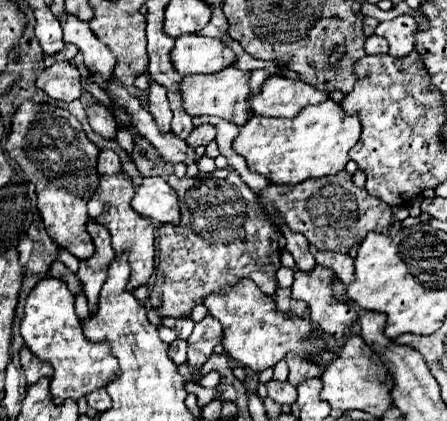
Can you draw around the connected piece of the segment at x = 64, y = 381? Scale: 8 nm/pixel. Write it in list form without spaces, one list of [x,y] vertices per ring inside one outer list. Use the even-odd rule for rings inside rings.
[[[55,277],[41,279],[29,293],[25,303],[25,315],[21,321],[21,337],[25,345],[43,361],[49,361],[55,369],[51,379],[53,403],[61,405],[65,399],[77,401],[97,387],[107,385],[119,373],[117,359],[111,355],[107,343],[91,343],[81,329],[81,321],[75,313],[75,299],[67,283]]]

